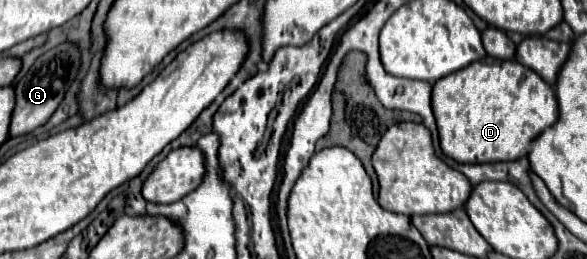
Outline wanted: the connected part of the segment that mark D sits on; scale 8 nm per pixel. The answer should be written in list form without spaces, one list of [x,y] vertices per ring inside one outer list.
[[[485,56],[433,84],[431,106],[445,156],[463,162],[507,162],[527,154],[527,146],[557,120],[557,100],[549,84],[517,60]]]

